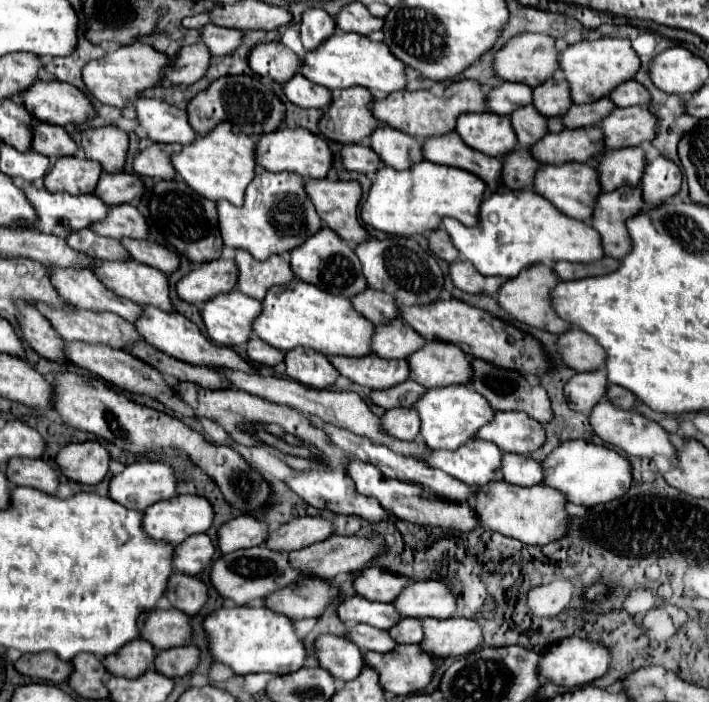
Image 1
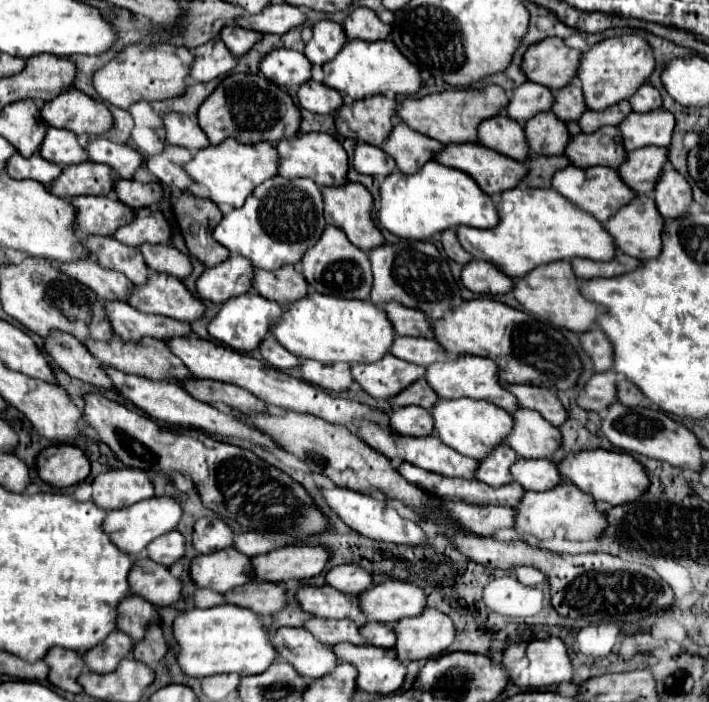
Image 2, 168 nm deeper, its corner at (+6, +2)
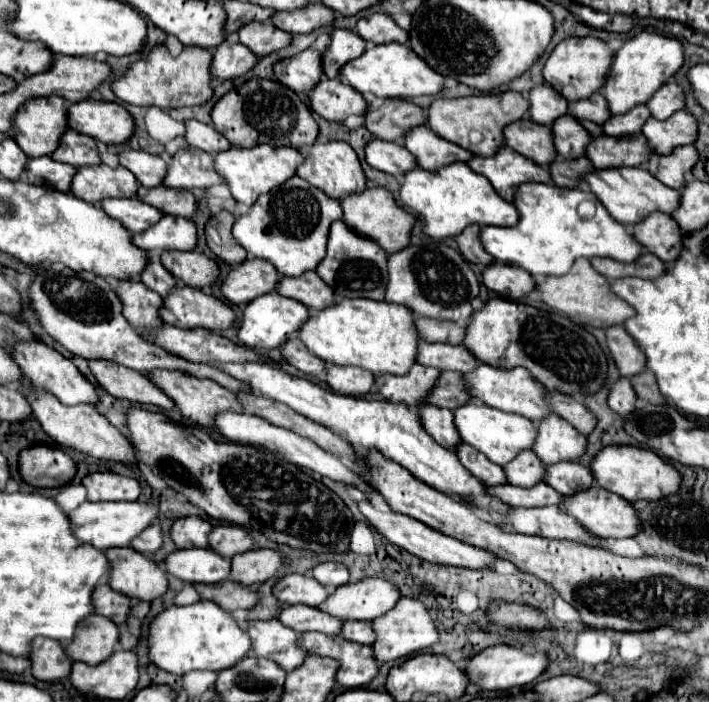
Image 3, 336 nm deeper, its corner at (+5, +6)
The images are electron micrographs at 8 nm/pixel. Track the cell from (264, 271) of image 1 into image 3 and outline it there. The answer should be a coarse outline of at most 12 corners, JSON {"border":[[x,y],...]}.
{"border":[[315,271],[283,277],[277,293],[311,311],[335,303],[335,293]]}

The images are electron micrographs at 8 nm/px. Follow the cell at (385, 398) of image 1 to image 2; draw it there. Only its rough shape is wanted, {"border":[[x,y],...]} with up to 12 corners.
{"border":[[424,379],[414,381],[390,399],[396,407],[432,407],[438,395]]}

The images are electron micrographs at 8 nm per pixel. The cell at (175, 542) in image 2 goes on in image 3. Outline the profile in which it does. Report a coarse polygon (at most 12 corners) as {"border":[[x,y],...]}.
{"border":[[159,525],[147,527],[131,547],[151,555],[161,547],[163,533]]}

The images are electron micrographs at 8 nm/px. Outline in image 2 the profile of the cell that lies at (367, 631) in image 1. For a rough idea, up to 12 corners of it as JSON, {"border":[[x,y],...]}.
{"border":[[350,619],[306,621],[316,639],[338,643],[366,645],[360,627]]}

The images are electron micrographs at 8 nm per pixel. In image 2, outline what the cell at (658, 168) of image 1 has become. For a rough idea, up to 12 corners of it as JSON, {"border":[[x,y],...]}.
{"border":[[662,169],[654,189],[668,221],[686,213],[692,189],[676,169]]}

